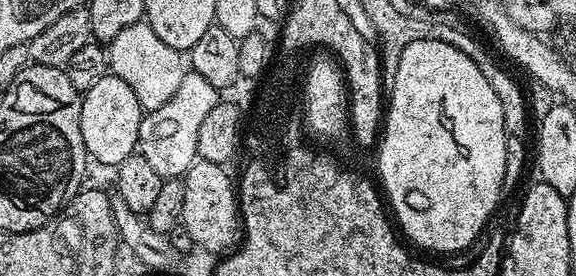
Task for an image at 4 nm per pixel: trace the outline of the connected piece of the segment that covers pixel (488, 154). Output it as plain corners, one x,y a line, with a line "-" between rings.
419,39
400,50
398,69
390,85
390,102
382,119
379,147
376,155
379,186
399,230
403,234
405,231
418,246
445,253
462,251
479,238
489,220
497,214
506,173
507,134
503,127
502,104
482,77
478,65
453,44
445,40

